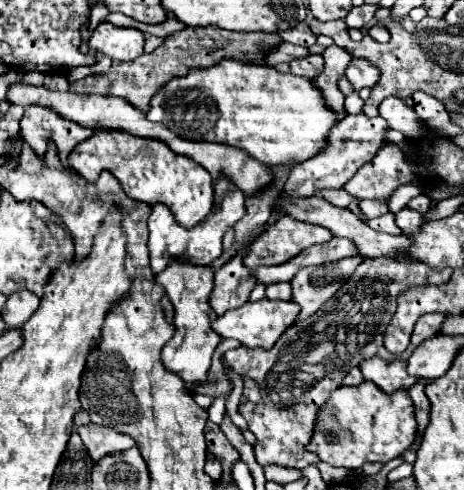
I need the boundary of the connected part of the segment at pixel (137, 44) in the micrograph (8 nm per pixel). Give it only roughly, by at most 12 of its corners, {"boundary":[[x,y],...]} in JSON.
{"boundary":[[102,22],[88,44],[114,60],[144,52],[144,34]]}

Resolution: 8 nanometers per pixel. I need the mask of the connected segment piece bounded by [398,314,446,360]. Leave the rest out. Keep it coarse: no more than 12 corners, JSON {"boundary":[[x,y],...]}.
{"boundary":[[444,314],[422,316],[412,334],[412,342],[398,358],[410,354],[428,338],[440,334]]}

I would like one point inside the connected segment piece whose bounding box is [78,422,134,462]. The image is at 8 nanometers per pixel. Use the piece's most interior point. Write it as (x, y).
(99, 440)

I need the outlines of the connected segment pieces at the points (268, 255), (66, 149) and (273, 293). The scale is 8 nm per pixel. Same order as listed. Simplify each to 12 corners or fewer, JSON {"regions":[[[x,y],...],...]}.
{"regions":[[[290,216],[270,224],[242,262],[284,264],[332,234]],[[26,108],[24,140],[38,156],[54,142],[62,166],[92,130],[48,112]],[[290,282],[270,284],[266,296],[272,300],[290,300]]]}

